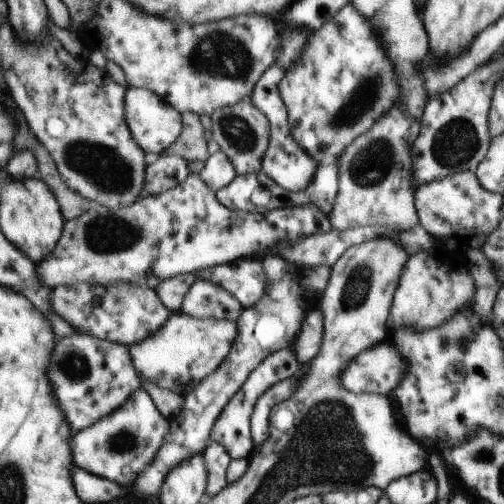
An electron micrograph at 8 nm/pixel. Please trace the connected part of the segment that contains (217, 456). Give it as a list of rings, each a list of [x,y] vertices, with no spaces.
[[[210,442],[208,448],[203,451],[206,470],[208,470],[208,480],[206,480],[206,494],[203,496],[203,502],[208,502],[220,490],[224,490],[226,482],[226,468],[232,461],[226,448],[217,442]]]

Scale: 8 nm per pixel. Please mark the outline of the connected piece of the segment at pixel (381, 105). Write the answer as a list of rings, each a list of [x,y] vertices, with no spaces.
[[[352,4],[344,6],[330,22],[326,22],[307,39],[306,48],[300,52],[300,60],[288,68],[278,88],[280,98],[286,106],[292,138],[318,164],[328,166],[336,163],[350,143],[368,132],[400,102],[402,90],[398,86],[394,66],[388,60],[376,30],[372,28],[370,20],[364,18]]]

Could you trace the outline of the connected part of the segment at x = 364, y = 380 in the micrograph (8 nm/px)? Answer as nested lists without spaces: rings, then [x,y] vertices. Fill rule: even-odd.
[[[376,344],[370,352],[362,352],[350,372],[346,372],[346,390],[350,392],[378,392],[388,396],[394,392],[406,374],[406,362],[392,344]]]

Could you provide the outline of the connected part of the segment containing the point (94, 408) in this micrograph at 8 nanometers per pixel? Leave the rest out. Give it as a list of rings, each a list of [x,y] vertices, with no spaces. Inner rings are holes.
[[[74,333],[58,339],[57,347],[50,356],[50,380],[54,384],[54,396],[66,416],[66,422],[74,433],[96,424],[105,416],[120,408],[142,388],[136,363],[129,347],[88,334]]]

